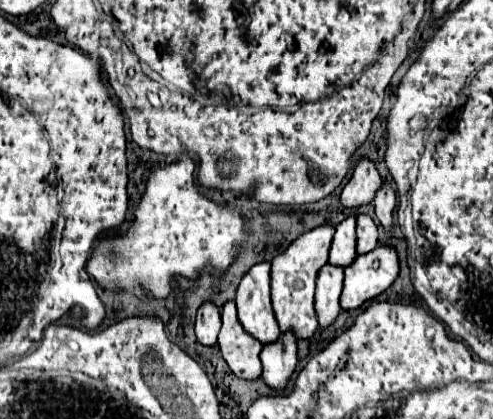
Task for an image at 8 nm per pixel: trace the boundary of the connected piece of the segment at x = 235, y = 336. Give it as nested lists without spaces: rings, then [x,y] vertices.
[[[234,301],[226,303],[222,309],[222,329],[218,335],[218,347],[232,369],[232,373],[244,381],[256,381],[262,375],[262,363],[260,363],[260,351],[262,343],[254,337],[250,337],[238,317],[236,317],[236,305]]]

